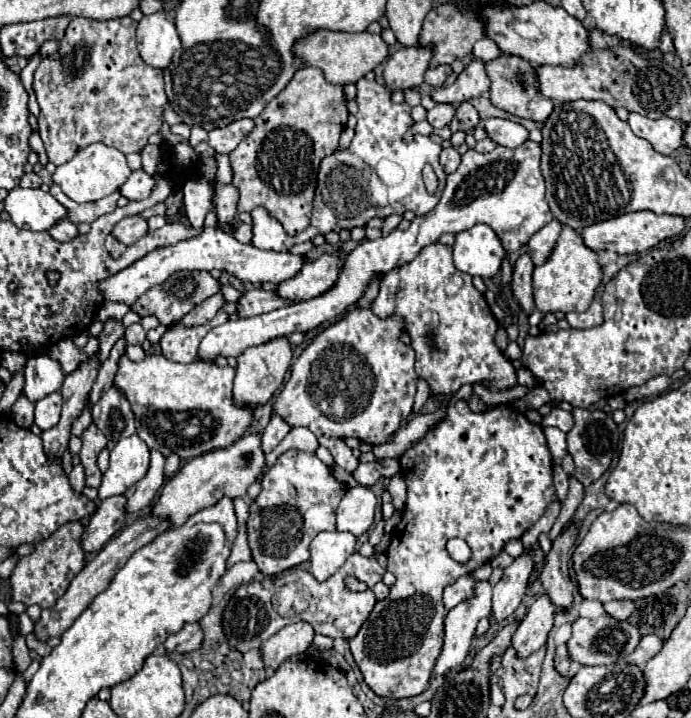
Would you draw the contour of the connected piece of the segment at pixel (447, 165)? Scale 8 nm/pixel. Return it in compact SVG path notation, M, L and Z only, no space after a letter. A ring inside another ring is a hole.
M453 146L451 148L443 148L443 152L441 152L441 166L443 166L443 170L447 174L455 172L457 166L459 166L459 162L461 162L461 156L457 154L457 150Z

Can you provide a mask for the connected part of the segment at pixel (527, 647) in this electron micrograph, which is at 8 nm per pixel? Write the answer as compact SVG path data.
M539 596L529 608L527 616L521 620L517 632L511 638L511 646L517 652L517 658L527 658L537 652L545 642L547 634L553 628L555 606L547 596Z

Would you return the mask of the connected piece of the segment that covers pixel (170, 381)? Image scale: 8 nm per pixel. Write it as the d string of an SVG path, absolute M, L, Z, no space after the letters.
M123 356L115 386L127 394L133 406L139 438L163 456L175 452L187 460L217 448L227 448L247 432L253 420L253 408L233 400L233 378L235 368L221 368L213 362L177 364L165 356L147 356L141 362L131 362Z

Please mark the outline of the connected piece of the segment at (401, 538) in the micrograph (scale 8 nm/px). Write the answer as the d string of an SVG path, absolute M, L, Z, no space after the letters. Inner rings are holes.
M461 400L447 406L447 416L429 430L427 438L403 454L401 472L407 480L407 502L387 548L387 570L397 576L397 582L391 586L391 594L375 604L369 620L349 640L351 654L367 686L377 696L399 700L417 696L429 688L429 678L443 646L443 618L447 614L441 604L443 588L497 556L509 540L521 538L557 498L553 488L553 458L541 430L539 424L529 422L511 404L499 404L475 414ZM449 538L463 538L469 544L471 558L465 564L455 562L447 554L445 542Z

